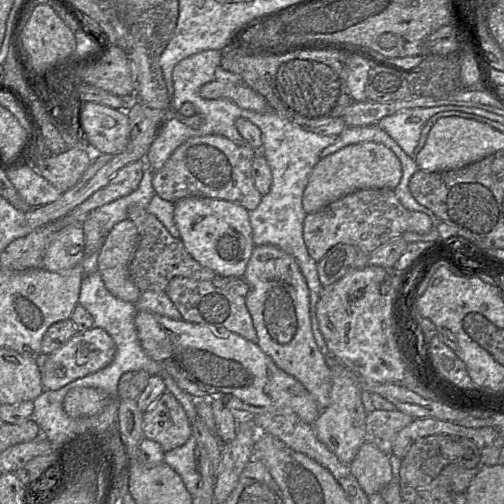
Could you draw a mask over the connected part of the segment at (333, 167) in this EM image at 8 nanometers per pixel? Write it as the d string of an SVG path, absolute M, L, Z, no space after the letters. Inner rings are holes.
M375 142L349 145L317 162L308 177L302 196L302 207L306 214L311 214L358 190L394 190L401 177L400 160L386 146Z

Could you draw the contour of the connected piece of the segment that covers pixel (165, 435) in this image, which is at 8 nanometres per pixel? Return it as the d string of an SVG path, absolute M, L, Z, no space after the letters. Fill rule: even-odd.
M168 391L144 412L142 430L144 438L157 442L164 452L183 445L192 435L184 408Z

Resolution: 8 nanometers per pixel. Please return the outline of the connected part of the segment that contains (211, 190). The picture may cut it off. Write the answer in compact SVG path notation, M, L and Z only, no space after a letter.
M206 135L188 139L180 145L169 157L161 169L153 173L152 185L155 194L172 203L186 197L203 197L226 200L252 211L259 205L262 195L256 189L251 174L251 165L254 157L261 153L249 144L236 144L221 135Z

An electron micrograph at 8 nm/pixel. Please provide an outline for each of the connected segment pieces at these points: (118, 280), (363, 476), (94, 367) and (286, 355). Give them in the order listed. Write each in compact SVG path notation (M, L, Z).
M123 220L110 230L100 249L97 266L106 289L114 297L135 303L141 291L131 281L128 265L139 242L135 224Z
M366 441L349 467L367 495L380 493L393 480L389 455Z
M91 327L76 332L62 347L47 355L40 369L44 390L59 390L70 382L92 374L108 366L114 359L116 346L110 335L102 328Z
M256 245L243 278L248 284L246 307L257 332L257 345L278 368L301 382L323 411L330 403L330 357L315 342L309 289L295 258L277 246Z

